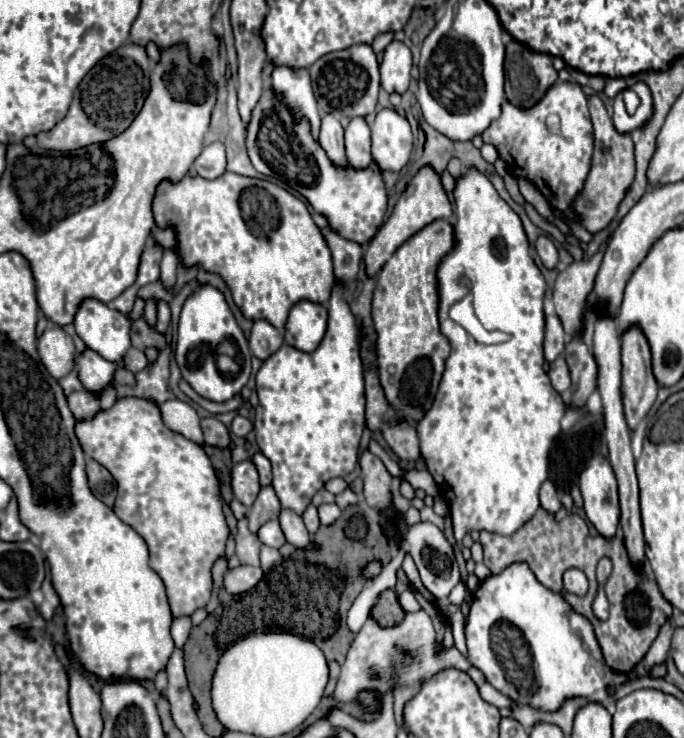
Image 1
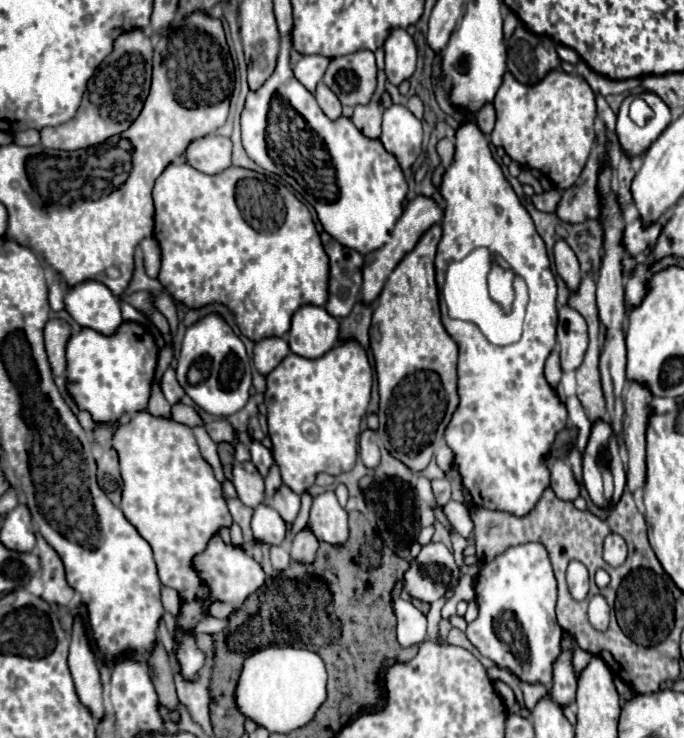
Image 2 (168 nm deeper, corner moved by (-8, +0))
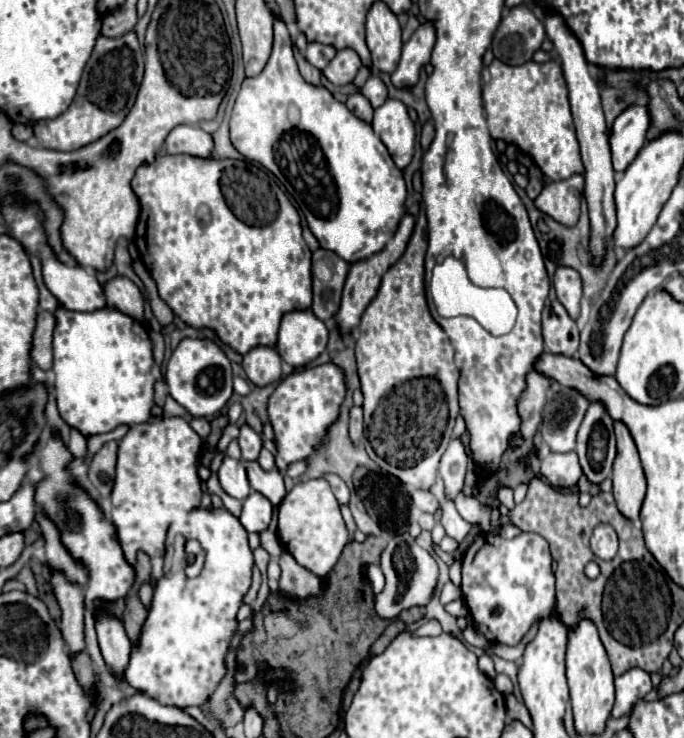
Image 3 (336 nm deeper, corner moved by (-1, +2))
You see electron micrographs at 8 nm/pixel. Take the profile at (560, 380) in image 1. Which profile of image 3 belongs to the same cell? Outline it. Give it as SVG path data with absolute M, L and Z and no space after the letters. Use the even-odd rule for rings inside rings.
M555 300L543 308L543 344L553 354L573 356L579 346L579 330L565 308Z

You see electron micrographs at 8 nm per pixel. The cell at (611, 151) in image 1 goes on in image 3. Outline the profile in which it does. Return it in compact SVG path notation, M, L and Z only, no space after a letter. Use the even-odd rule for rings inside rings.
M575 174L567 180L547 182L539 198L535 198L535 206L549 214L553 220L575 226L579 220L579 206L583 194L583 176Z

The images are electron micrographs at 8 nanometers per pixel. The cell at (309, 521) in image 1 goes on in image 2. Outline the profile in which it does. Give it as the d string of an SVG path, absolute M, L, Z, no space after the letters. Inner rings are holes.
M304 526L296 536L294 536L294 542L292 542L292 558L298 560L298 562L312 562L314 560L314 554L318 550L318 540L316 540L316 534Z

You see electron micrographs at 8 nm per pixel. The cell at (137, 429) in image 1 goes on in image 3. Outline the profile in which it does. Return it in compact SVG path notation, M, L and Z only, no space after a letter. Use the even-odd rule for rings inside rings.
M151 418L149 422L131 426L127 436L119 442L119 458L117 458L117 478L111 490L111 504L108 520L115 526L116 539L121 544L121 550L127 562L135 562L135 554L143 550L147 556L163 556L165 534L167 528L177 522L185 520L187 514L201 504L201 480L197 476L197 454L201 450L203 440L199 434L183 420L183 418Z

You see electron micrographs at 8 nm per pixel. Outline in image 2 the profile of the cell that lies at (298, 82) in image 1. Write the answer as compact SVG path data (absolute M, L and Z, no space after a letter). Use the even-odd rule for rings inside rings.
M302 56L302 60L298 64L294 64L294 76L298 78L298 82L314 94L318 82L324 76L324 70L328 66L328 58L324 56Z

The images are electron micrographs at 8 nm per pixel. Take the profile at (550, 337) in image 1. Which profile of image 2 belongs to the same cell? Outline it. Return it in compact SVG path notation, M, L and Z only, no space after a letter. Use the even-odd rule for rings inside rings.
M556 350L548 356L544 374L546 374L546 380L548 380L548 384L550 384L550 386L556 386L556 384L560 382L562 370L560 370L560 358L558 358L558 352L556 352Z

